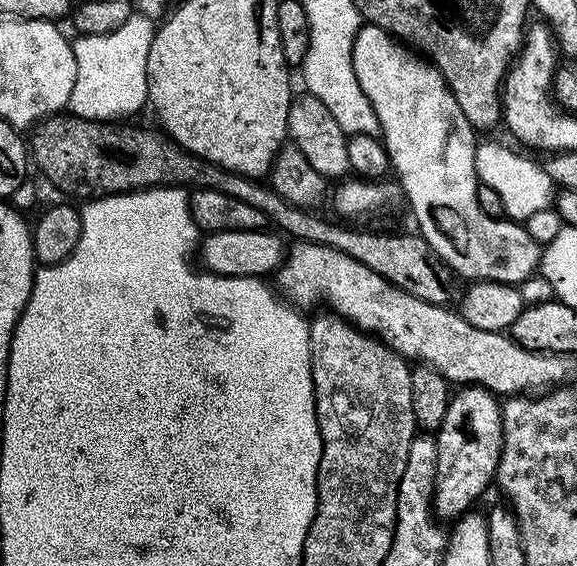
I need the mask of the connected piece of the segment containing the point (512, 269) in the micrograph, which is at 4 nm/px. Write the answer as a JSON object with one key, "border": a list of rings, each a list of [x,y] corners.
{"border":[[[372,23],[360,26],[356,33],[351,61],[357,85],[361,85],[365,97],[369,97],[369,105],[373,105],[373,113],[377,113],[381,142],[387,150],[390,170],[393,175],[395,171],[394,178],[401,188],[402,198],[411,206],[411,215],[419,226],[416,227],[418,234],[456,276],[464,275],[467,281],[523,285],[531,274],[536,274],[541,244],[527,232],[526,226],[516,220],[487,216],[482,211],[477,199],[480,182],[475,173],[477,131],[461,113],[461,105],[457,105],[441,72],[410,46]]]}

